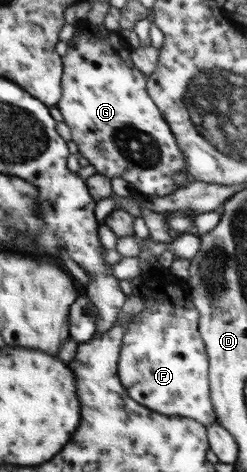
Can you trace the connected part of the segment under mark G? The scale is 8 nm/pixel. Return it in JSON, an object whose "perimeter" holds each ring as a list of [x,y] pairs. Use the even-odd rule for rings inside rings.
{"perimeter":[[[87,18],[75,23],[76,40],[67,46],[63,55],[62,99],[54,106],[60,118],[70,129],[71,141],[78,147],[79,156],[85,158],[96,174],[109,179],[114,177],[127,181],[131,192],[139,195],[169,196],[178,189],[173,183],[173,174],[185,172],[186,161],[170,129],[162,117],[158,106],[145,93],[145,77],[131,65],[131,61],[121,59],[113,49],[119,37],[107,31],[103,24],[93,25]]]}

